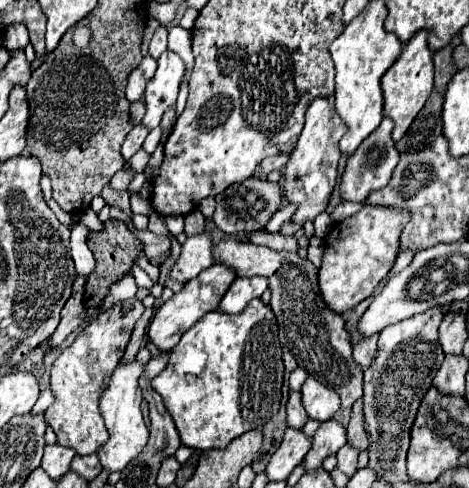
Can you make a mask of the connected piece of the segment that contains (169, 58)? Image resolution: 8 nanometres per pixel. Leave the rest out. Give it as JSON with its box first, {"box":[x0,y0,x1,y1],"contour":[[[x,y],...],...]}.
{"box":[143,51,185,129],"contour":[[[165,51],[157,59],[157,63],[159,63],[157,73],[147,83],[147,89],[145,89],[147,113],[143,117],[143,125],[147,125],[149,129],[159,127],[159,123],[163,119],[163,113],[167,109],[175,109],[179,85],[181,85],[183,71],[185,71],[185,65],[183,65],[181,57],[173,51]]]}

